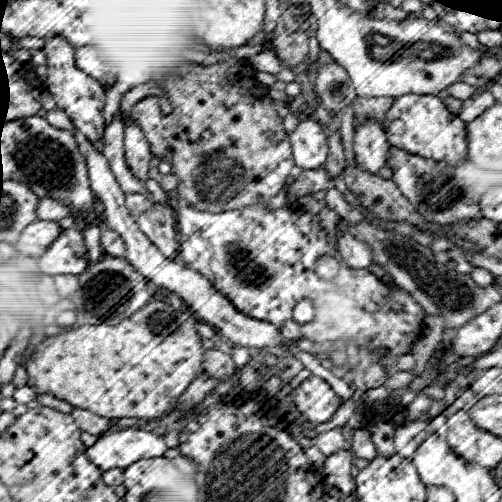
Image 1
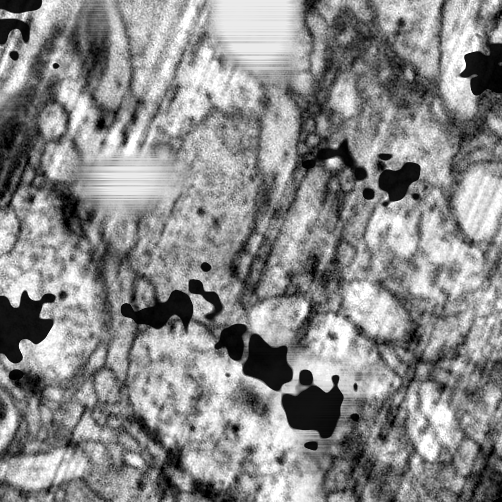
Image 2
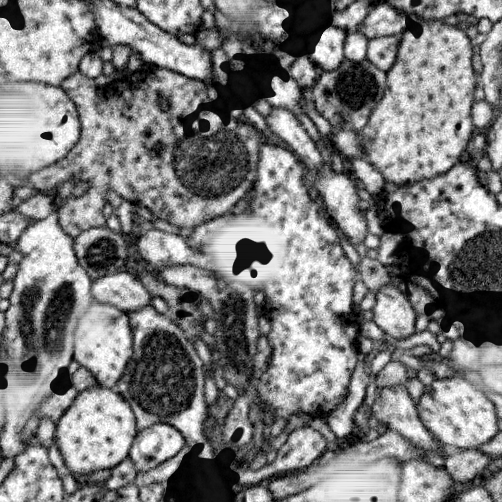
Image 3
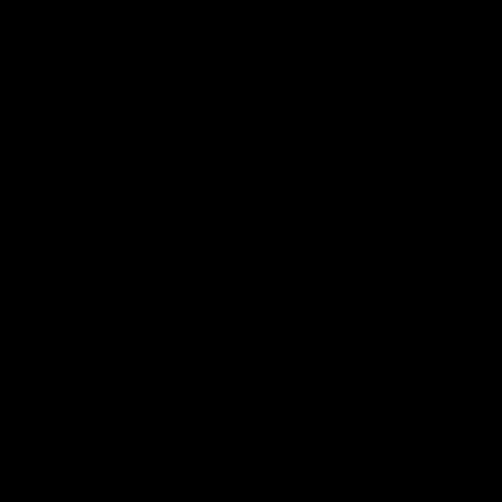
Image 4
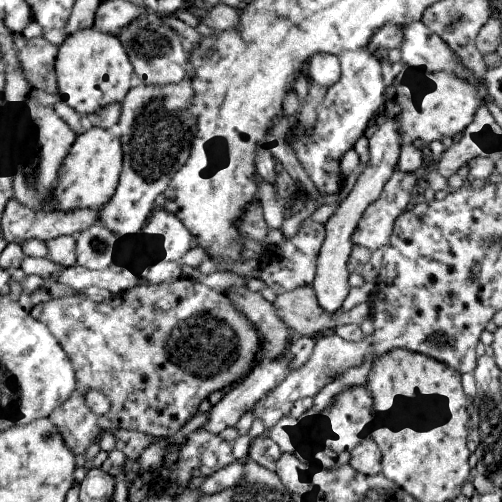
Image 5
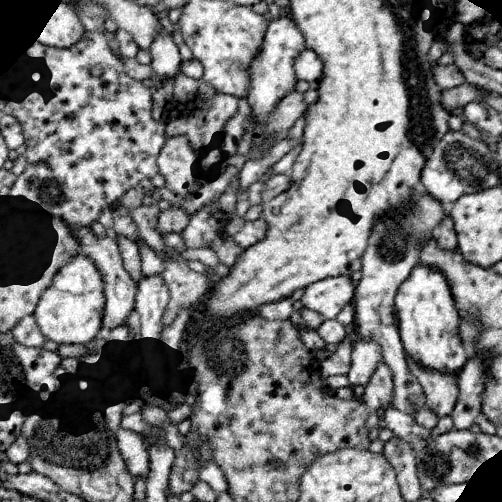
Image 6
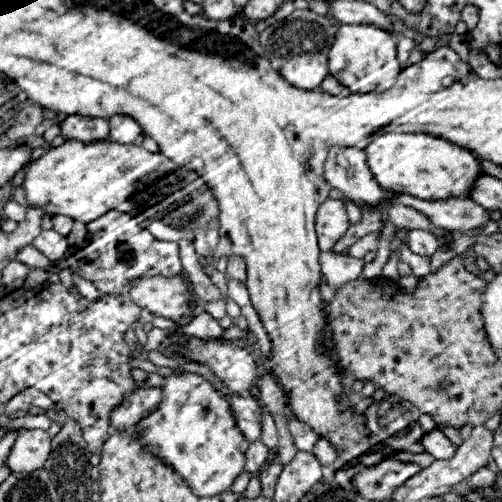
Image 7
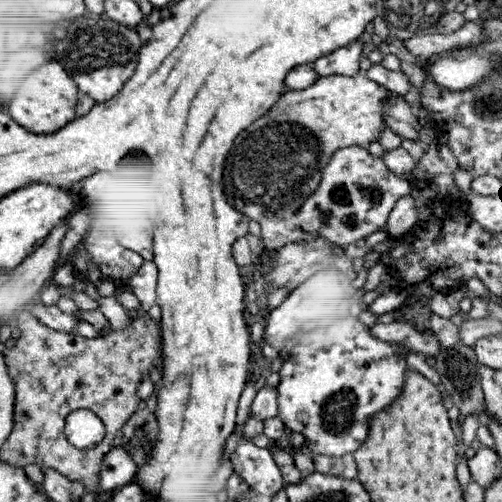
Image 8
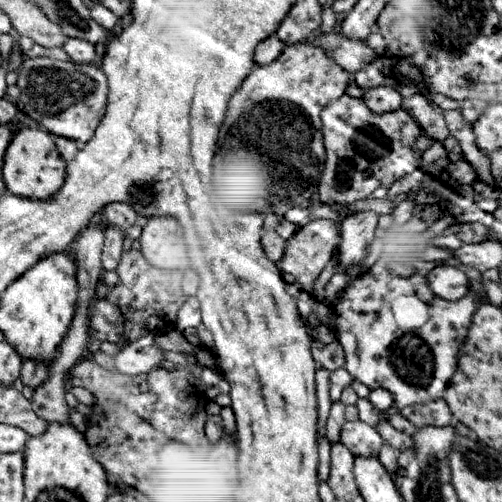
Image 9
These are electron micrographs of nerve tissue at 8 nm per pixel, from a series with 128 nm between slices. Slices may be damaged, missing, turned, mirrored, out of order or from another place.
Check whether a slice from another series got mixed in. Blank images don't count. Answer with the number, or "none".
2

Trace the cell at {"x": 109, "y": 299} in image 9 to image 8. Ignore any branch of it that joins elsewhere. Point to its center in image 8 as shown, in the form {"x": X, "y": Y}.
{"x": 116, "y": 264}

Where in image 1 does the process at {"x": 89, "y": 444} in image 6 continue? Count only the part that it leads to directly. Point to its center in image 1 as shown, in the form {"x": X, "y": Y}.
{"x": 0, "y": 212}

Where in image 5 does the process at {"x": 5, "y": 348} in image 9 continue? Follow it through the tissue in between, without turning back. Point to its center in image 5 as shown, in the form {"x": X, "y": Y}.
{"x": 19, "y": 223}

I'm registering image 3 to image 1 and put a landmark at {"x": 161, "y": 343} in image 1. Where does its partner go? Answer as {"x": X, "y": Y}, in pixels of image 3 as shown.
{"x": 388, "y": 153}

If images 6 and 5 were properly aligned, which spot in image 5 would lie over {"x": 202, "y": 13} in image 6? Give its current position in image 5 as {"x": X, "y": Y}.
{"x": 444, "y": 105}

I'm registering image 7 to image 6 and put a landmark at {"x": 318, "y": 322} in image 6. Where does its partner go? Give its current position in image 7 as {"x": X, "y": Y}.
{"x": 351, "y": 251}

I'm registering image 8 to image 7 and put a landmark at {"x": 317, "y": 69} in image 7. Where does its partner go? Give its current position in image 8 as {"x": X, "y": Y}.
{"x": 94, "y": 88}

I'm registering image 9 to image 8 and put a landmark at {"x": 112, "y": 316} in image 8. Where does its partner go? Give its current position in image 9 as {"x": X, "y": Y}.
{"x": 167, "y": 341}

